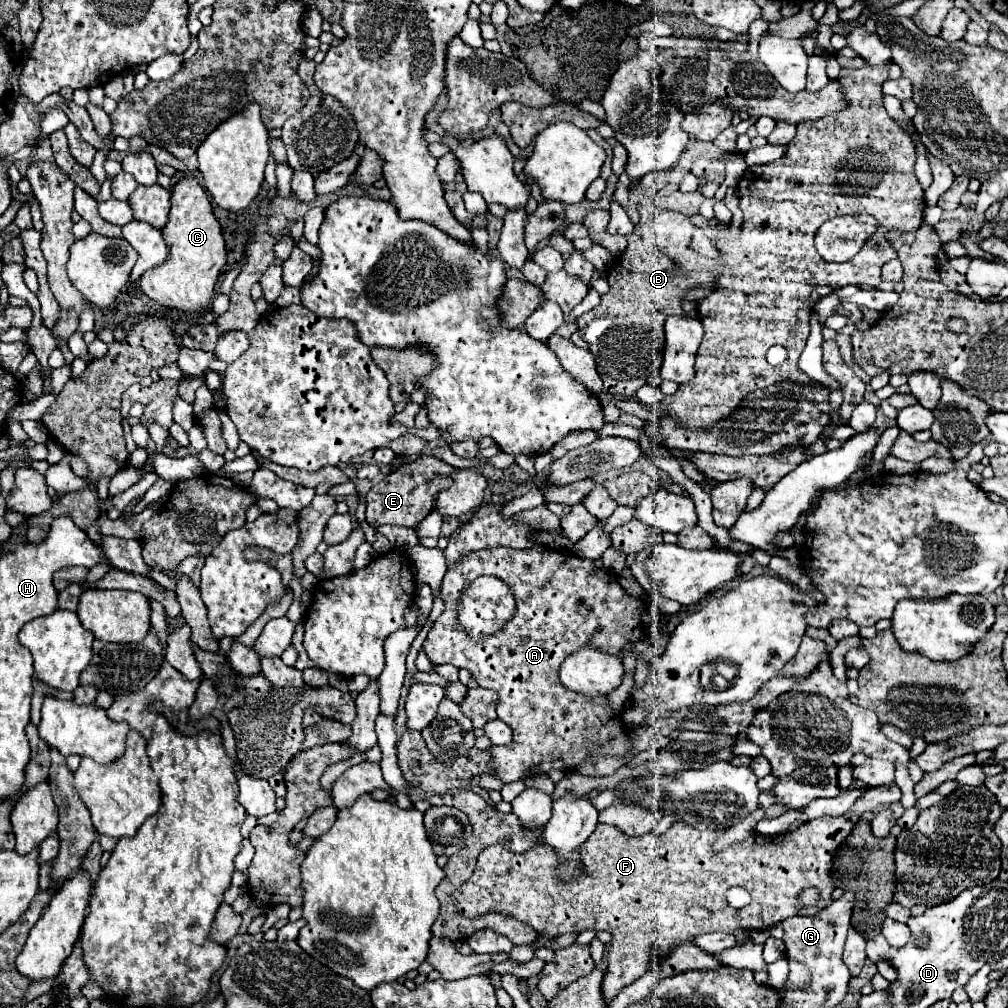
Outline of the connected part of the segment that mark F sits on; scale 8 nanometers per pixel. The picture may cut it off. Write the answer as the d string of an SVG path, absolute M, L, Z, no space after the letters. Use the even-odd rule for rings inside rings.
M896 784L868 788L866 794L838 818L816 818L778 838L778 842L752 834L720 854L712 852L714 834L722 834L720 830L700 832L684 822L676 822L660 838L652 834L630 838L620 834L614 826L598 824L594 834L580 848L586 872L570 884L556 878L556 852L546 844L538 844L522 854L514 854L508 848L494 844L478 856L474 874L454 892L456 908L468 918L486 912L502 912L552 938L590 928L610 932L608 968L602 982L606 994L604 1002L610 1004L624 986L652 968L652 948L668 954L678 942L690 942L698 934L732 932L740 926L748 930L766 930L784 922L788 916L812 916L824 910L832 902L834 880L830 868L836 848L864 812L876 812L880 806L898 802L900 796L902 792ZM732 886L744 886L750 892L752 902L746 908L730 910L726 906L724 894ZM806 888L818 888L818 904L800 906L798 894ZM690 906L706 906L710 918L690 918Z

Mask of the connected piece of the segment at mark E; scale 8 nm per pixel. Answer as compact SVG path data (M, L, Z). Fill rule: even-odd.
M420 456L418 460L410 464L402 464L398 470L390 472L380 484L376 484L368 494L366 494L366 520L372 528L380 528L382 524L396 524L396 526L406 526L412 528L416 526L424 516L428 516L434 508L434 500L438 492L446 490L452 486L452 474L456 468L434 458L434 456Z

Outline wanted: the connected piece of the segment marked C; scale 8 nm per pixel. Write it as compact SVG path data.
M196 178L178 180L170 194L170 202L170 218L162 228L164 242L168 246L168 258L164 264L146 270L140 276L140 288L160 306L170 306L182 312L204 312L206 306L212 306L216 278L226 264L222 230L212 212L208 194L202 190Z

